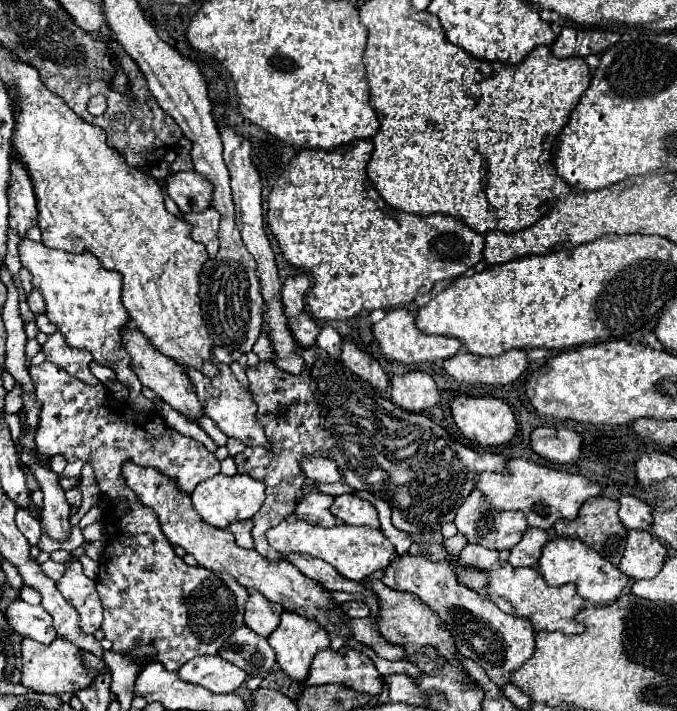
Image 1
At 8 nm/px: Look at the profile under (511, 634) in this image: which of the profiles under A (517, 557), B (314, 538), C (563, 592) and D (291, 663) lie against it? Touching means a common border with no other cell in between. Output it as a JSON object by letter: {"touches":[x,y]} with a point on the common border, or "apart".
{"A":"apart","B":{"touches":[389,561]},"C":{"touches":[511,613]},"D":"apart"}

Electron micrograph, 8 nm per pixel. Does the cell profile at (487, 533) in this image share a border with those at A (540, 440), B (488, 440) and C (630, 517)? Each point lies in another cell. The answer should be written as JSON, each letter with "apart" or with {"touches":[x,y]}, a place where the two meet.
{"A":"apart","B":"apart","C":"apart"}

